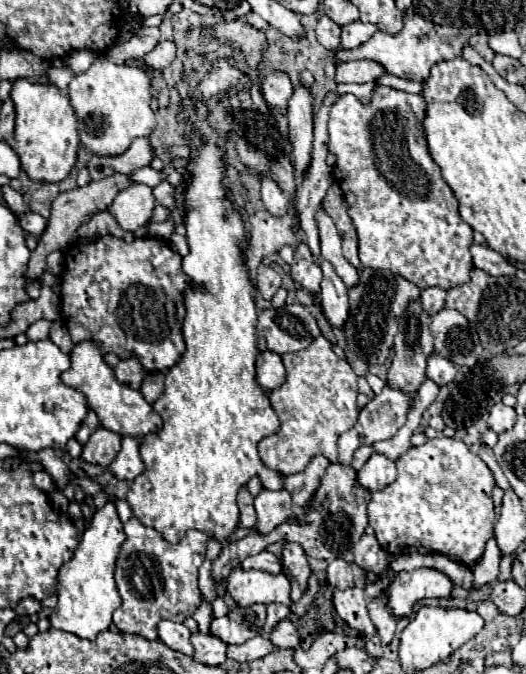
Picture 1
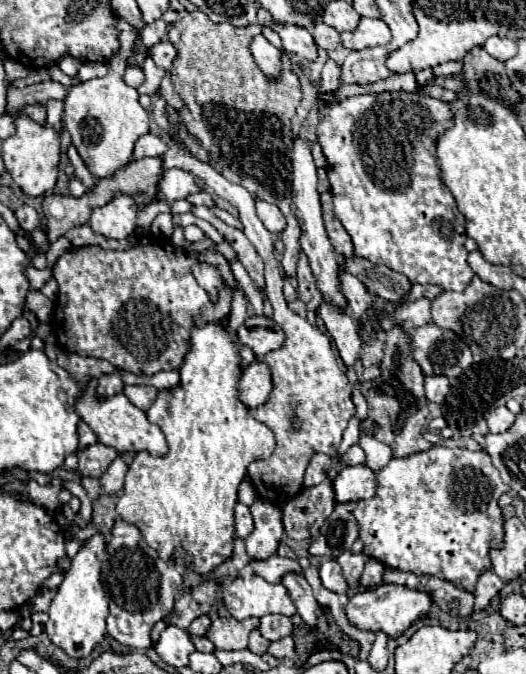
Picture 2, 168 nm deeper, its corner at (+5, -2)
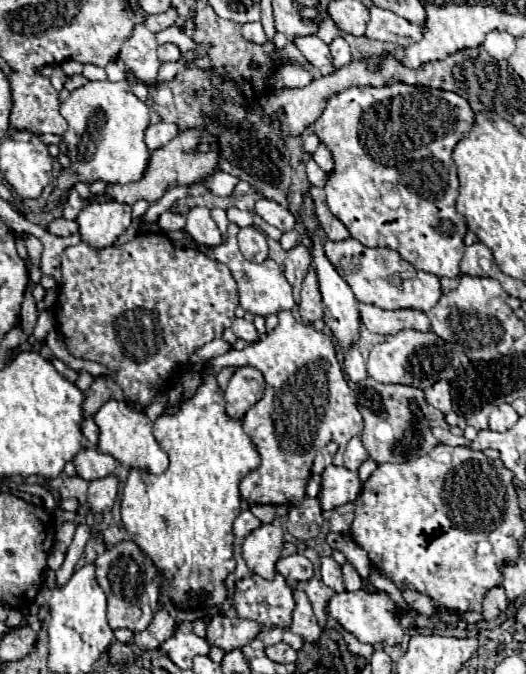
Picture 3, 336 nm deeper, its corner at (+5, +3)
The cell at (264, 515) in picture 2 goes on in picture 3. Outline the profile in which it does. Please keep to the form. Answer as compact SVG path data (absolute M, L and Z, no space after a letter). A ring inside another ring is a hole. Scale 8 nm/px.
M264 524L244 538L242 554L252 572L272 580L276 574L276 562L282 554L282 530L274 524Z

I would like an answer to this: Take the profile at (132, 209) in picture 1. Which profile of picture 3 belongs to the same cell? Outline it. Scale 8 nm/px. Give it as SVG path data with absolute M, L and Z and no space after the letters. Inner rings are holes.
M108 200L102 204L86 204L76 216L82 242L100 250L112 246L130 226L130 206Z

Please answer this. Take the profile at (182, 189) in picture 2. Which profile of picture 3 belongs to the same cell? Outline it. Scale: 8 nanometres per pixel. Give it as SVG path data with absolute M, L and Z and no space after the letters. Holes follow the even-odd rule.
M218 170L218 176L210 176L210 180L204 180L204 184L216 196L230 196L234 192L234 188L236 188L238 182L240 182L238 176L232 176L232 174L222 172L222 170Z

